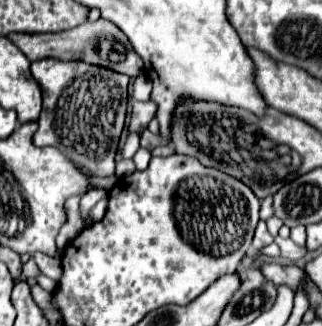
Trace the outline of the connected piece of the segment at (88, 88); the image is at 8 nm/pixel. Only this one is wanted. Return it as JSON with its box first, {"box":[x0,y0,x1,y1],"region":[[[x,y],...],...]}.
{"box":[32,59,128,177],"region":[[[42,59],[32,63],[32,77],[42,89],[44,107],[38,119],[38,131],[32,135],[32,143],[38,147],[52,145],[60,149],[68,159],[80,163],[82,167],[94,171],[96,177],[114,175],[114,157],[118,153],[118,139],[124,129],[126,119],[126,99],[128,99],[128,77],[118,75],[114,71],[106,71],[104,67],[90,67],[82,61],[58,61],[58,59]]]}

